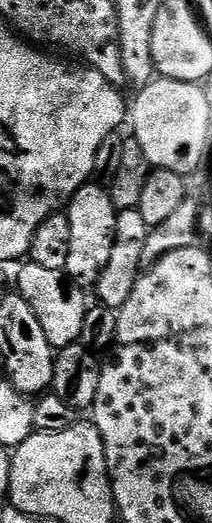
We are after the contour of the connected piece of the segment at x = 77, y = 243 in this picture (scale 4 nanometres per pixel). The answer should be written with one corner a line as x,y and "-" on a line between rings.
89,183
70,198
66,212
70,219
70,259
66,259
64,272
81,287
95,286
114,247
114,227
118,212
116,204
112,201
111,192
103,184

